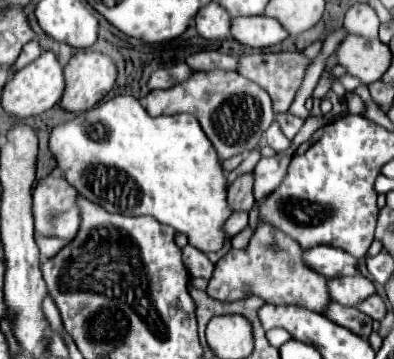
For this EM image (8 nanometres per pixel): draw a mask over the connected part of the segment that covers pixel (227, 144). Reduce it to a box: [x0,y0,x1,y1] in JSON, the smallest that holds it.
[146,69,274,161]

